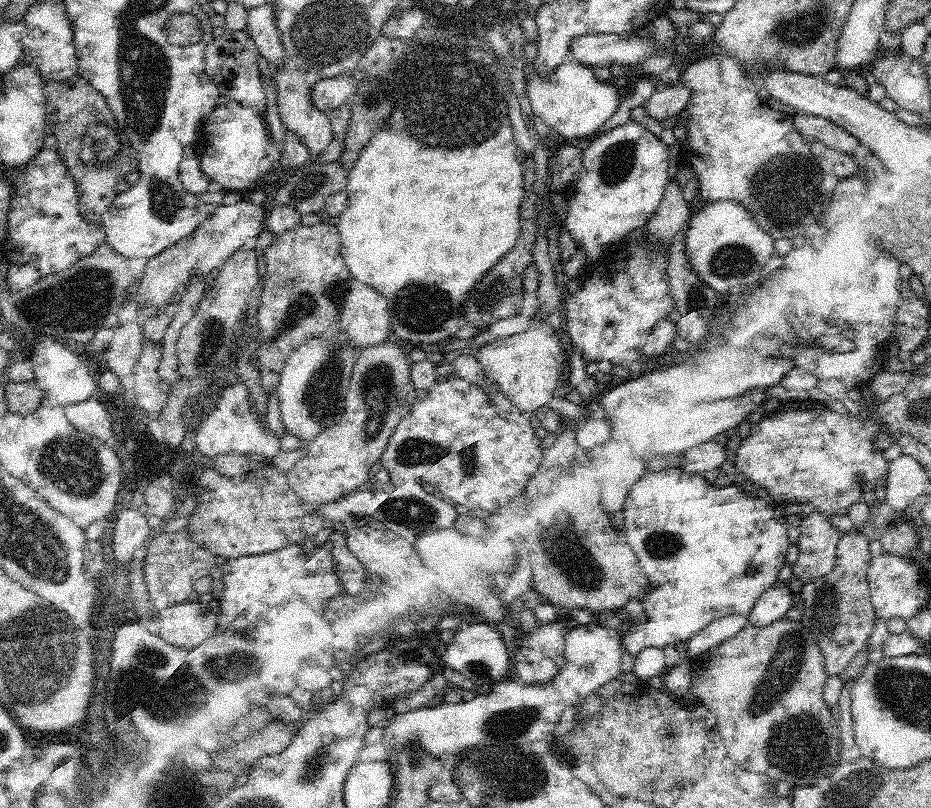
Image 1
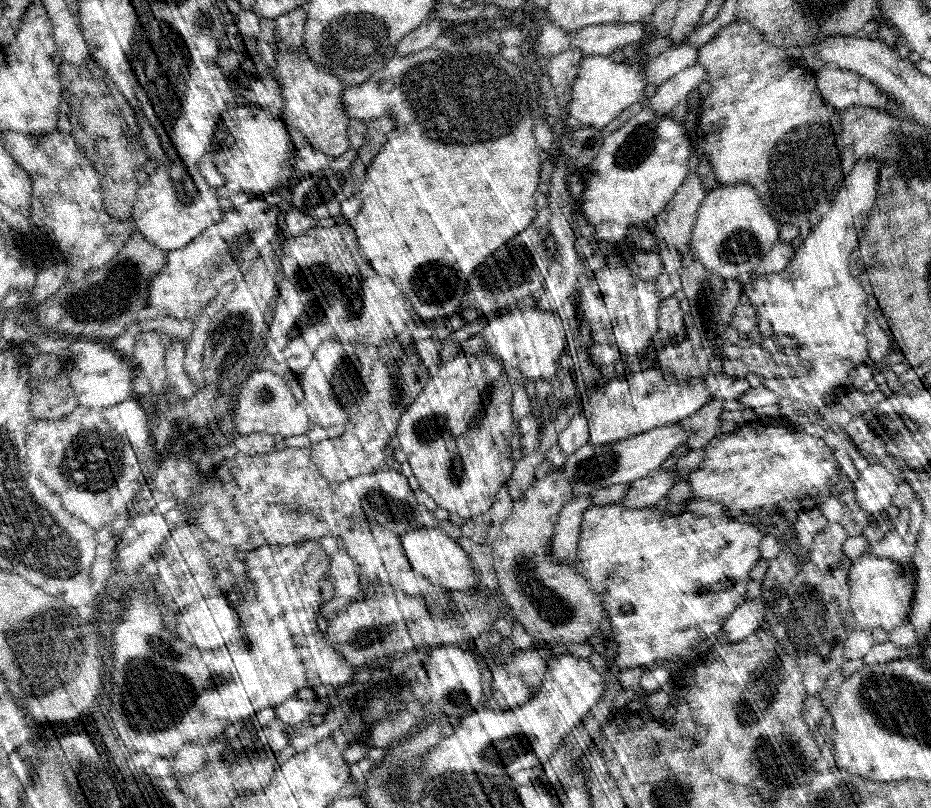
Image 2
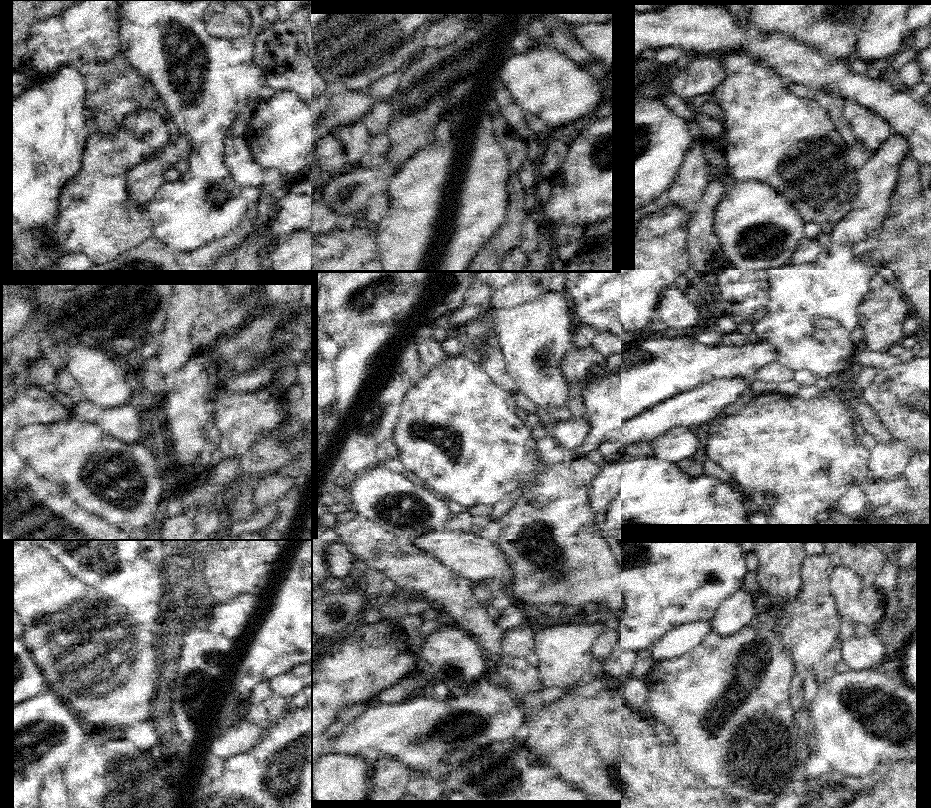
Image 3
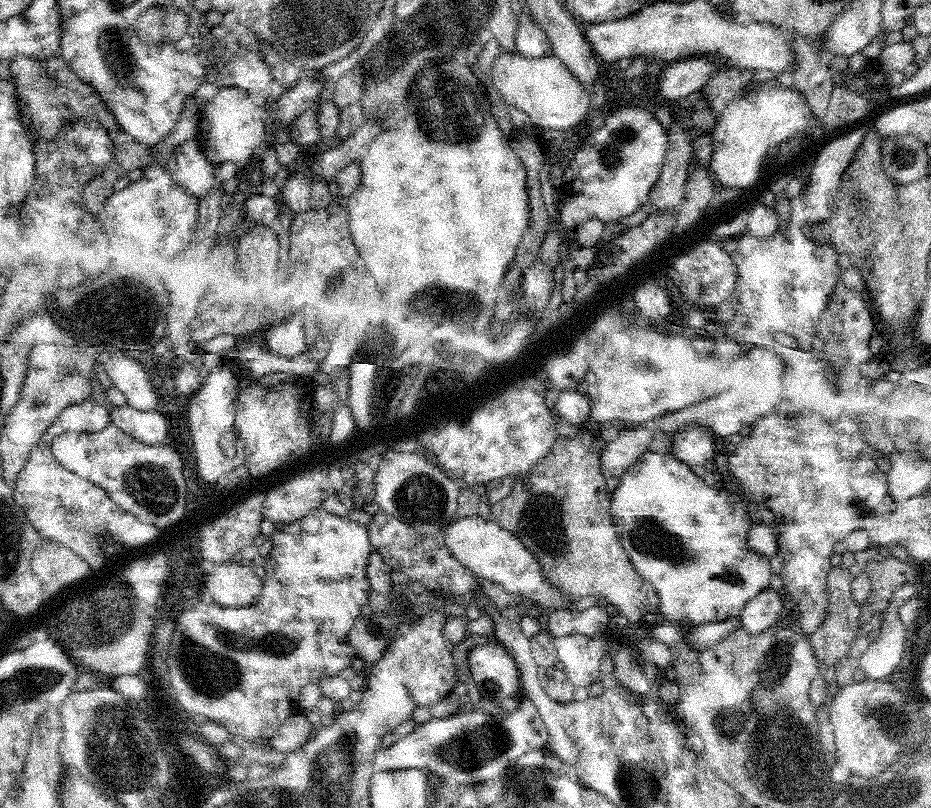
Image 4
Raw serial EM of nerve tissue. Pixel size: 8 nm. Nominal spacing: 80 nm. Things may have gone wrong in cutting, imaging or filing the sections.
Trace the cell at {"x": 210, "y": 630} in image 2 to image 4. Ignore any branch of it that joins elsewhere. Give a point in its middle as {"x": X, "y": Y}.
{"x": 235, "y": 584}

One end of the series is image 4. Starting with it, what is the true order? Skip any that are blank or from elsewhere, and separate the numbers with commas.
4, 3, 1, 2

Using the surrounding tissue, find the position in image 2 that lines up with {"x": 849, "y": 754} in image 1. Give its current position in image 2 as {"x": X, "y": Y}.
{"x": 835, "y": 761}

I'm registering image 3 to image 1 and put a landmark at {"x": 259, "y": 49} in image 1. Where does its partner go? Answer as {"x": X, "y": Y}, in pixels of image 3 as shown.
{"x": 306, "y": 42}

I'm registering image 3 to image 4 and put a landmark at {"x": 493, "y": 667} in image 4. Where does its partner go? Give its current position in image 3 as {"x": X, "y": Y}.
{"x": 460, "y": 657}

